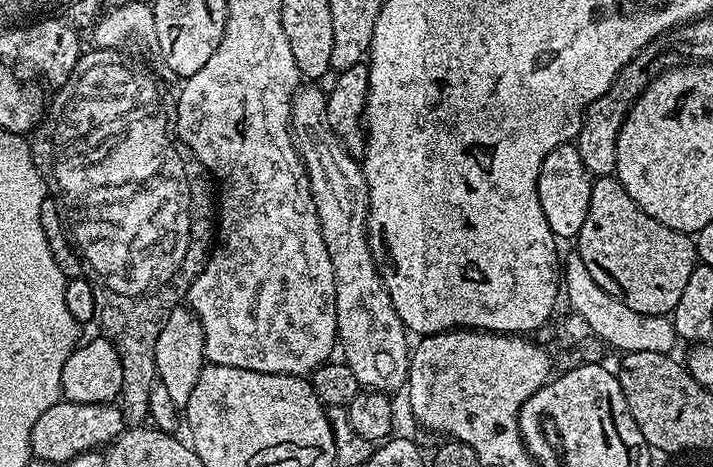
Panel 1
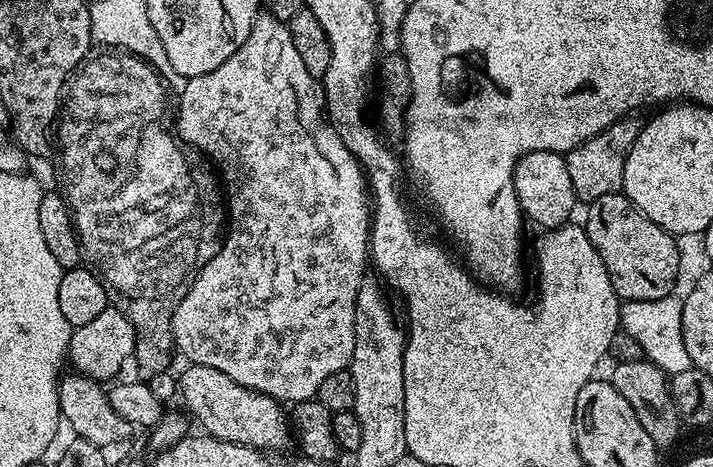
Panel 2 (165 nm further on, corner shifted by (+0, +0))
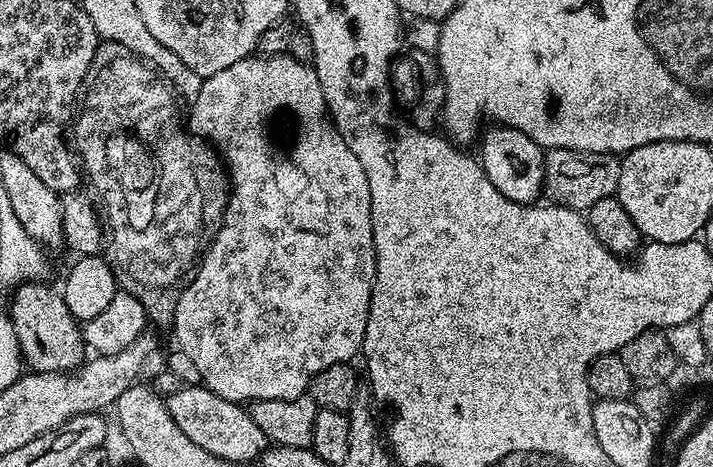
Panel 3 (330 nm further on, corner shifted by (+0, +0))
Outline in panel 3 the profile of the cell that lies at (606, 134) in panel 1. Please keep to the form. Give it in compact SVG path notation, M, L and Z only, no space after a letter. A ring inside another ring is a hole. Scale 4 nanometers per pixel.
M550 148L544 154L543 195L553 204L587 213L594 202L615 196L618 178L622 178L621 157L611 152L594 152L574 148Z

